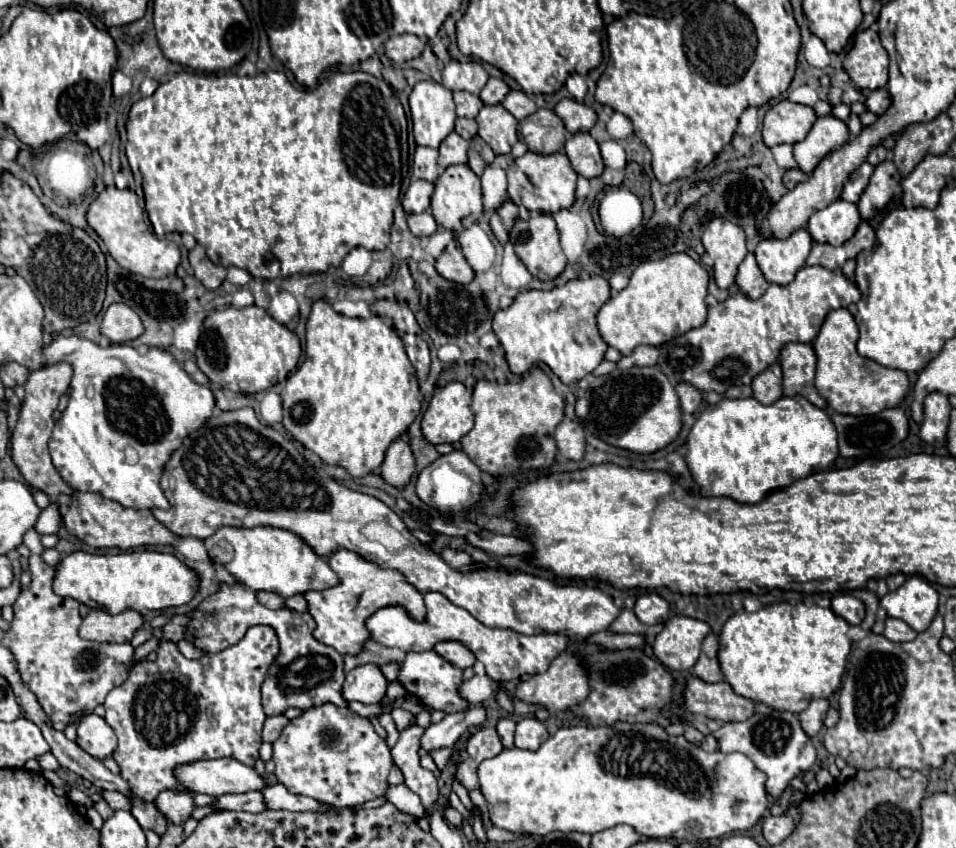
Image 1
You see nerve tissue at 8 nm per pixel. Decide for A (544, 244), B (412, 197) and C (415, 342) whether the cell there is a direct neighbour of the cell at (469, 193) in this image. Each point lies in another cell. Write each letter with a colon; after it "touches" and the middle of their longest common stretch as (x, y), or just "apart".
A: apart
B: touches (431, 196)
C: apart

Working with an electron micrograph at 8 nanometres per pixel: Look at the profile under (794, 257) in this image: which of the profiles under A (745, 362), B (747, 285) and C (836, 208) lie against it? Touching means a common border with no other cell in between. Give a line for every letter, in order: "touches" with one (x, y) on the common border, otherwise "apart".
A: touches (790, 281)
B: touches (759, 267)
C: touches (810, 234)

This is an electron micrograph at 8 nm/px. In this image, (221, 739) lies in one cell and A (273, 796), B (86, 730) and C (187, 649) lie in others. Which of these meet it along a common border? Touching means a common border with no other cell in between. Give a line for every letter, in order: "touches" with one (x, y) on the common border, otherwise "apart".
A: apart
B: touches (114, 732)
C: touches (184, 655)

